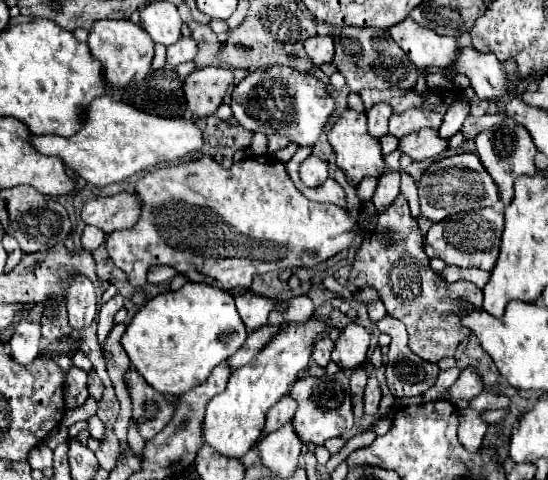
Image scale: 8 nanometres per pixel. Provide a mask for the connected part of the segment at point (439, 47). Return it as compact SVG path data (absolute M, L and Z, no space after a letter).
M406 18L404 22L392 26L388 30L396 44L408 54L414 66L424 68L424 66L436 66L440 70L448 68L452 74L452 82L458 90L466 90L470 86L468 78L454 68L454 62L458 58L458 48L460 42L454 36L438 36L434 30L426 30L418 26L412 18Z

